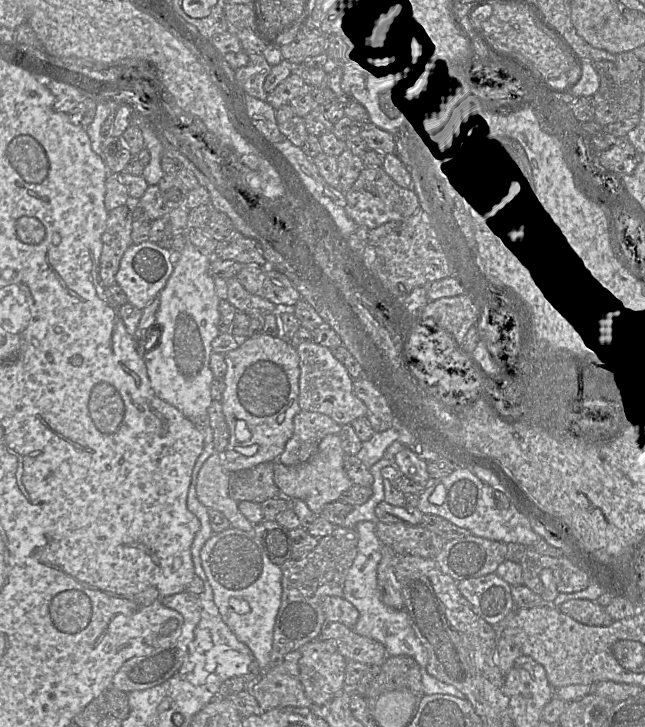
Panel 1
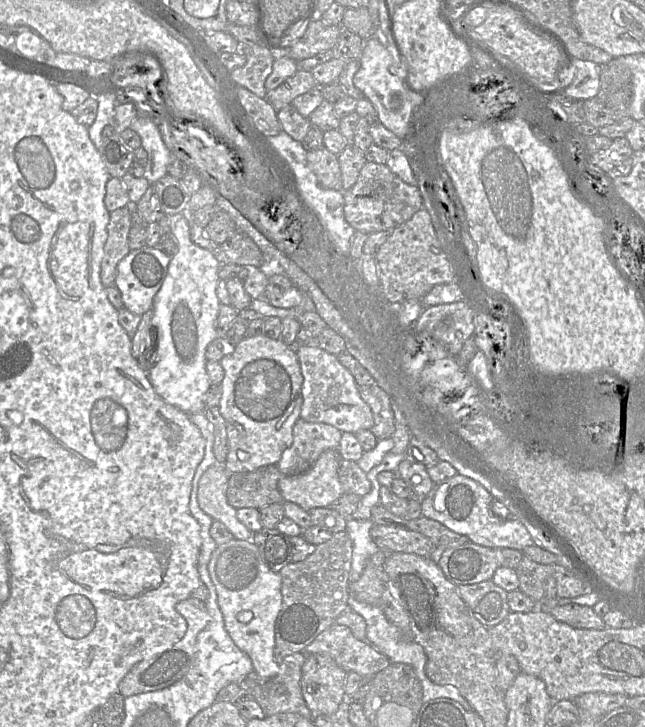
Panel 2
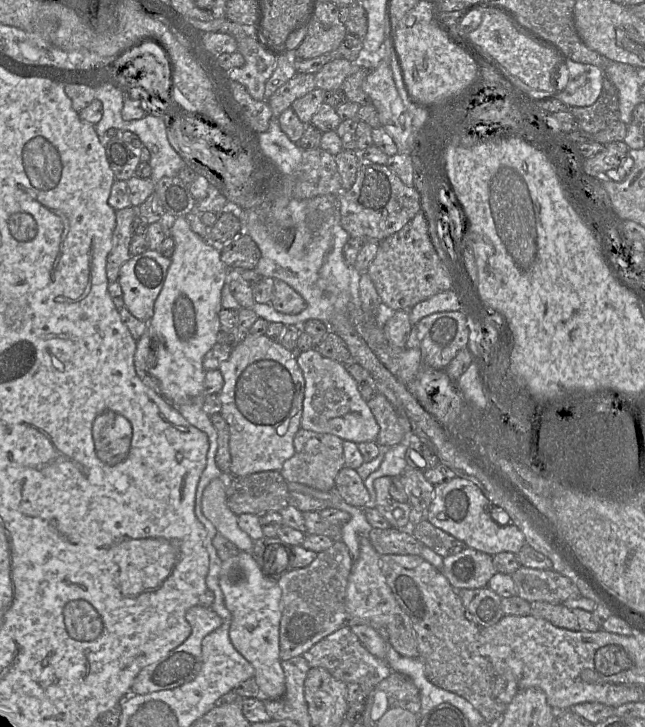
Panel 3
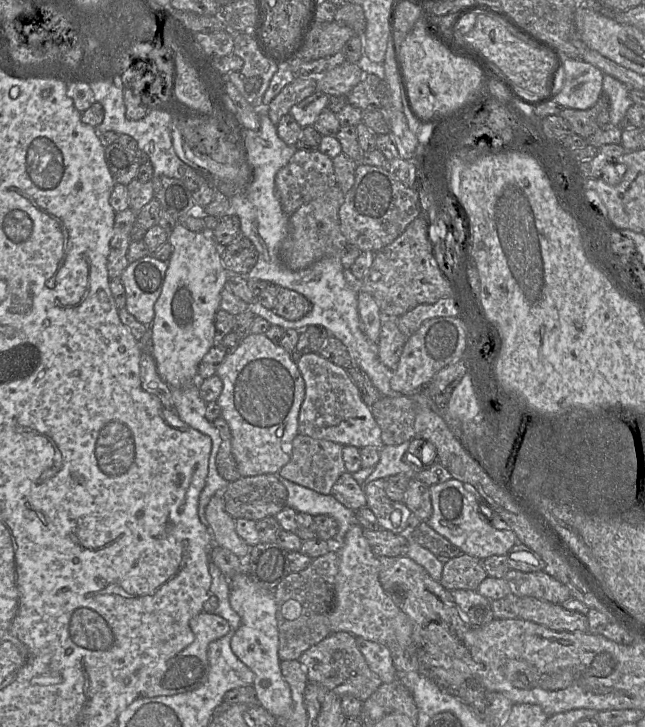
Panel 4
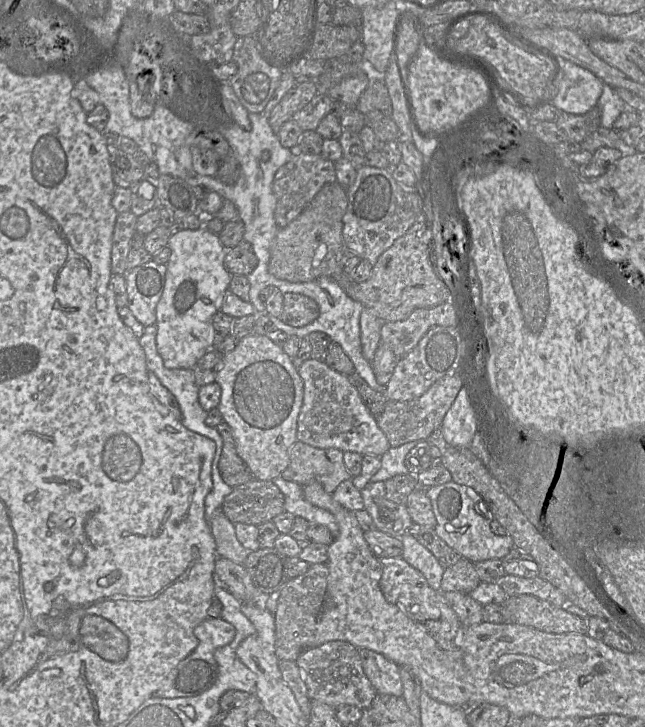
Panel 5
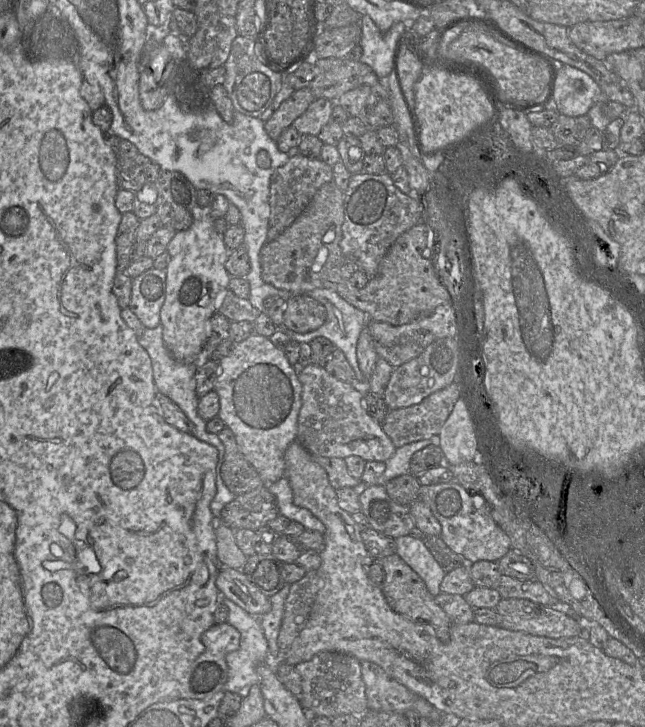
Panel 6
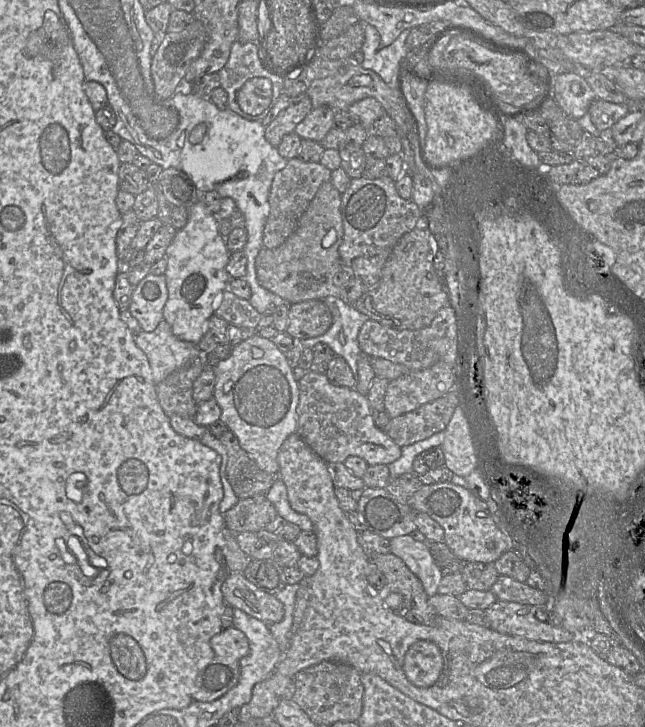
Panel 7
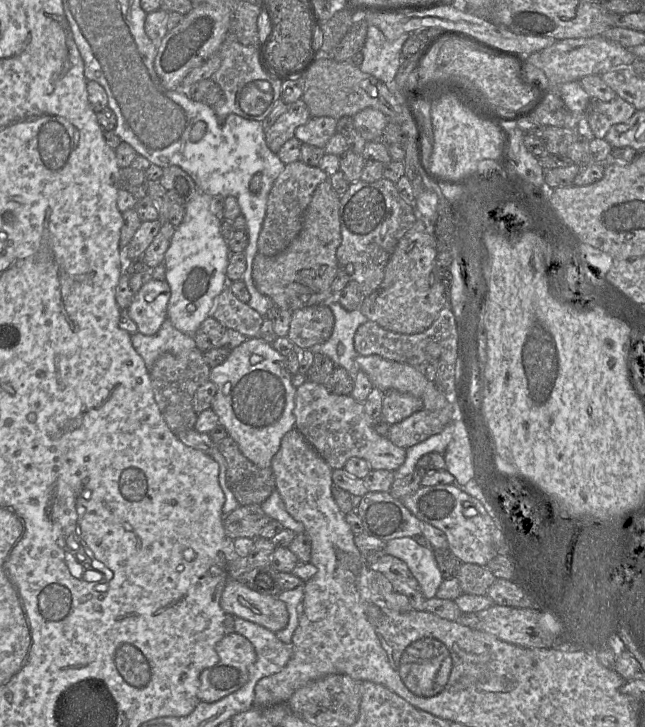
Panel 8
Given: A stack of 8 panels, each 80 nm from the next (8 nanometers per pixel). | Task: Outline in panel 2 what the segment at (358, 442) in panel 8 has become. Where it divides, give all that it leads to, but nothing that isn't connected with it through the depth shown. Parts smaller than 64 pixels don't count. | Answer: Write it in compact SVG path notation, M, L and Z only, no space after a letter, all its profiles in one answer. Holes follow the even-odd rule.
M315 344L294 346L294 348L303 376L300 418L311 423L332 425L341 432L355 434L360 430L371 430L374 425L373 413L361 398L354 377L338 361L337 356Z

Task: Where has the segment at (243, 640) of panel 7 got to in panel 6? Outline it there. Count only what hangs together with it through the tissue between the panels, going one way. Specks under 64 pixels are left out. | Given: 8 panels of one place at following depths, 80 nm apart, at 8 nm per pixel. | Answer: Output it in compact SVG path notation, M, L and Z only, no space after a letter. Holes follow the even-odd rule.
M228 622L215 623L202 634L204 652L192 662L180 682L180 697L190 699L205 699L224 690L228 680L228 665L226 656L240 646L240 632Z

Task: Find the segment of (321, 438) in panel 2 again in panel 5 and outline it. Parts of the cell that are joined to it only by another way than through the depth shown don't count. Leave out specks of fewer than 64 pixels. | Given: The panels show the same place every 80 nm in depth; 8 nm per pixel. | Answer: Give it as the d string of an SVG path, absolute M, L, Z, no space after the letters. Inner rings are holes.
M298 440L290 449L290 463L280 477L301 486L317 481L327 493L332 494L341 482L353 478L344 464L343 454L336 448L316 448Z

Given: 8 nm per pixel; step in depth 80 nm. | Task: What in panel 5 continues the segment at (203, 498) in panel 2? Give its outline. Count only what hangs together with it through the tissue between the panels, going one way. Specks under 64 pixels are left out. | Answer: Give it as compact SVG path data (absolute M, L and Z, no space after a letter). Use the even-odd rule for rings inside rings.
M221 508L213 513L209 527L218 556L243 564L249 551L238 541L234 524L225 516Z

